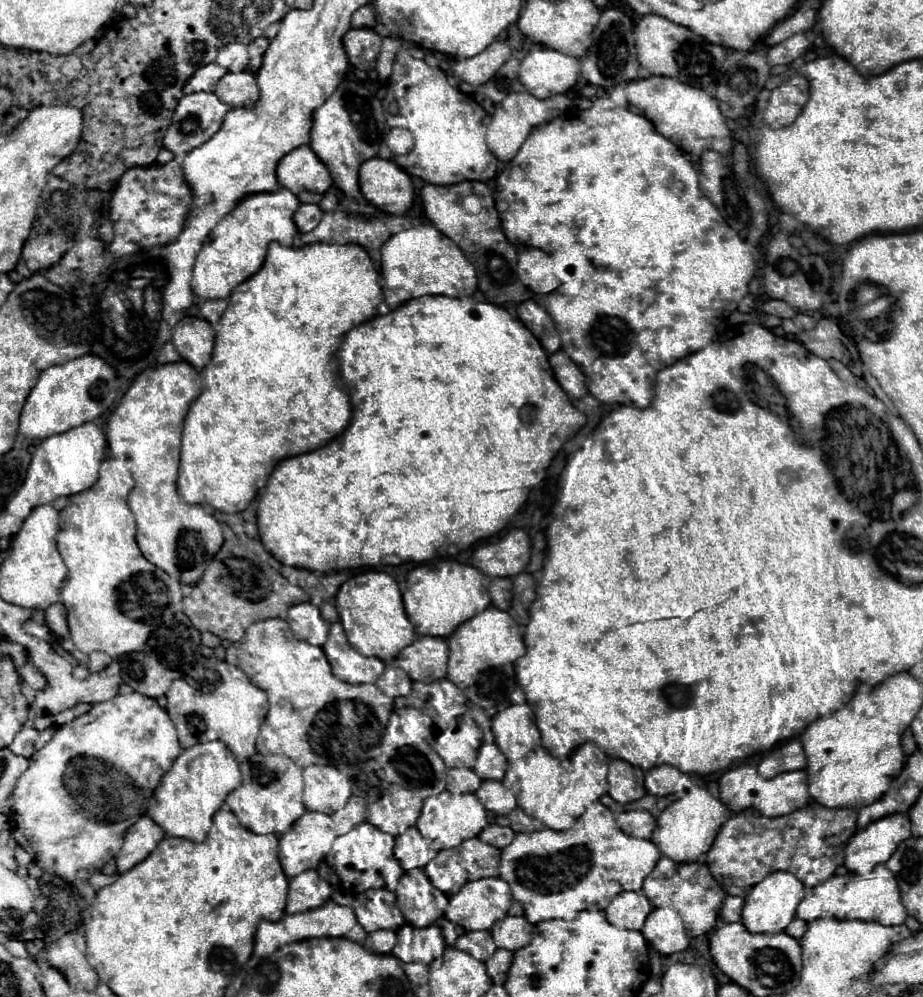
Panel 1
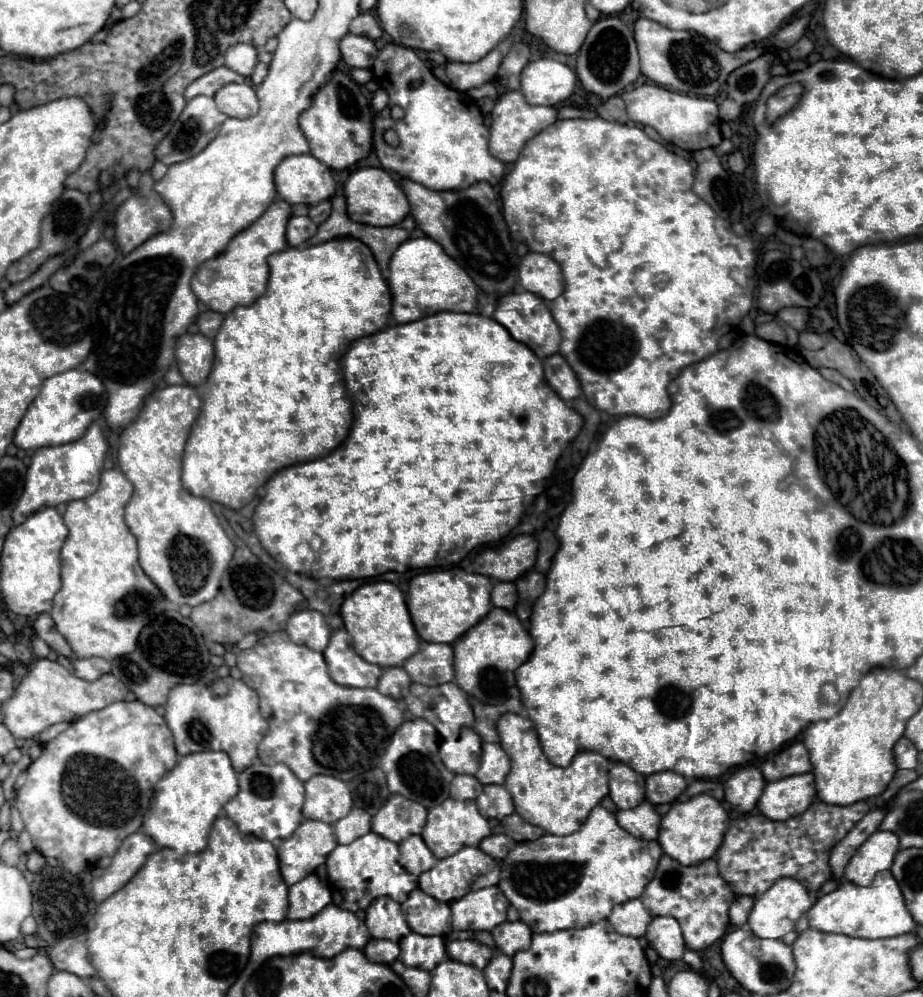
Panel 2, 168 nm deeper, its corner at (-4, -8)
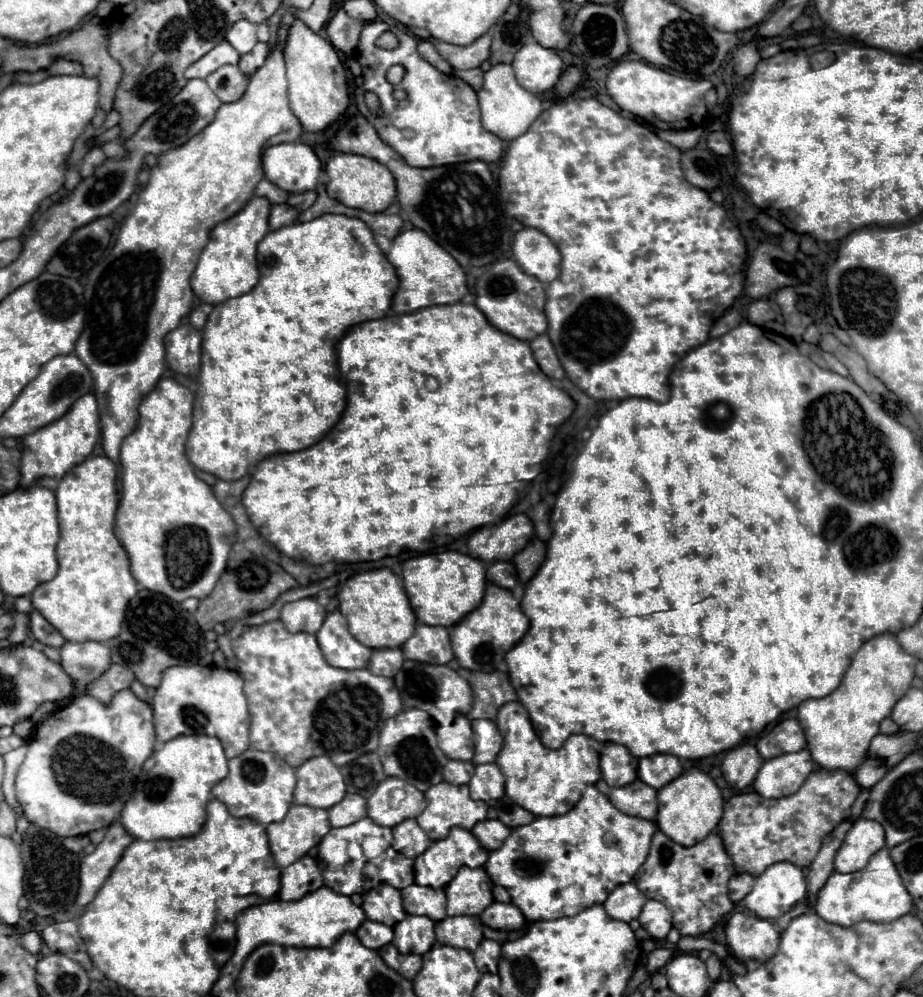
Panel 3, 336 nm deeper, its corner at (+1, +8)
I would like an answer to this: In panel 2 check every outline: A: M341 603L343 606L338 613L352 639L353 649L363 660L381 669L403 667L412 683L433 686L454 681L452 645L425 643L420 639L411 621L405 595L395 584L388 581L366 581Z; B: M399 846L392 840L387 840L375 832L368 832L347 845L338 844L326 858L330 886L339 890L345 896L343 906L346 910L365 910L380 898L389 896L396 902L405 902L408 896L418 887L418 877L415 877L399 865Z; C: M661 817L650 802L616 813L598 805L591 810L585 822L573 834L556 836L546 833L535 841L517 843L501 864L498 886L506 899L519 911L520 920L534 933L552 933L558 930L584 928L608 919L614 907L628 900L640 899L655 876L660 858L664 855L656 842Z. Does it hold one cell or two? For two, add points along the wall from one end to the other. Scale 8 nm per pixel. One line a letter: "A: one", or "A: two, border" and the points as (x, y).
A: two, border (421, 640), (419, 642), (419, 649), (403, 666)
B: one
C: two, border (616, 813), (616, 821), (626, 831), (641, 839), (655, 840)

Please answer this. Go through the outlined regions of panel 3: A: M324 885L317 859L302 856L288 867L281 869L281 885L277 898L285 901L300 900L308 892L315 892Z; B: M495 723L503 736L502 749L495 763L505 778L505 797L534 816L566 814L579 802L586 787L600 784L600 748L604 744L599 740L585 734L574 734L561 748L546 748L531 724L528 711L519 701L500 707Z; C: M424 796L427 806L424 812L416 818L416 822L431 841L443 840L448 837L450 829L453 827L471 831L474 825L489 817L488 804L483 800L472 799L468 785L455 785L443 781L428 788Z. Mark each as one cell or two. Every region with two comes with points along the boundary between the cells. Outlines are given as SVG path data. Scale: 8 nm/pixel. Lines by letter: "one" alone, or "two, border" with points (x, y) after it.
A: one
B: one
C: one

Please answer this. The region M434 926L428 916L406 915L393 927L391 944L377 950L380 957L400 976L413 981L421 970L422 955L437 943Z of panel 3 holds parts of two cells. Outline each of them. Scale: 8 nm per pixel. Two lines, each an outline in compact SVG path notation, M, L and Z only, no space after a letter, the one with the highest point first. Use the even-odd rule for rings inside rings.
M406 915L406 918L393 927L394 944L401 953L424 955L437 943L435 923L428 916Z
M388 944L377 950L392 970L400 973L400 976L413 981L416 973L421 970L422 955L416 953L401 953L394 944Z

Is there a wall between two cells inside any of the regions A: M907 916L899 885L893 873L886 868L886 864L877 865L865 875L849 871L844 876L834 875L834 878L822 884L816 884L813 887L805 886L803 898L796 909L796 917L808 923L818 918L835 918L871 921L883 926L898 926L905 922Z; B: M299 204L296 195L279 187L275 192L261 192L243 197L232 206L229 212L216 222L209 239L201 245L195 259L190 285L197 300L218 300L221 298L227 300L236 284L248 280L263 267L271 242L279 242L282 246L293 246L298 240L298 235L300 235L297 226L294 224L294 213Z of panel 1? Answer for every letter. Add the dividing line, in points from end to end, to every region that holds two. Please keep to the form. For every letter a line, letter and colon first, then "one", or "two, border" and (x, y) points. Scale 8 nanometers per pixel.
A: one
B: one

